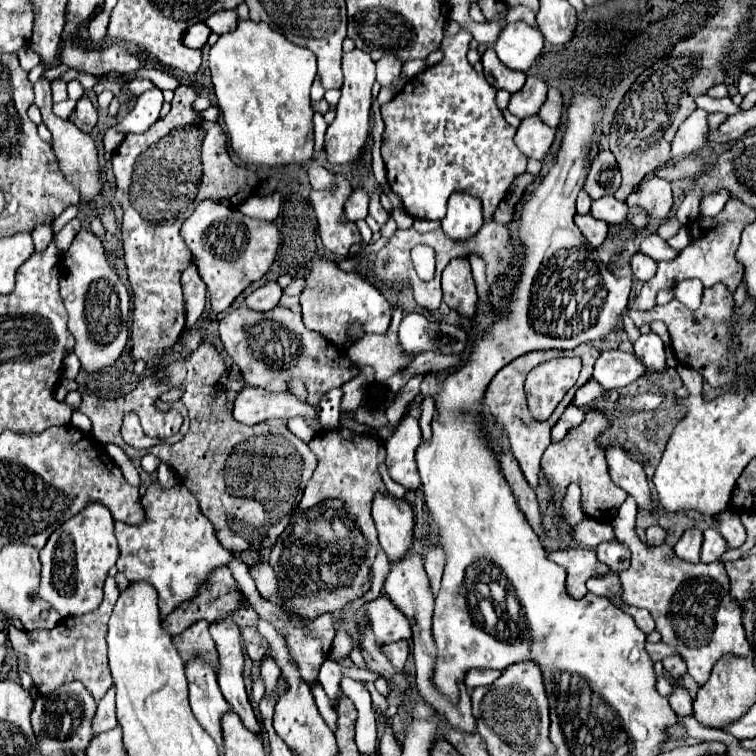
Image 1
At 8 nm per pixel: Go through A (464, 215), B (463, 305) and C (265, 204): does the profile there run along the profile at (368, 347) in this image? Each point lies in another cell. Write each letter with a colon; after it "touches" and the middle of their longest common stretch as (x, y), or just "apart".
A: apart
B: apart
C: apart

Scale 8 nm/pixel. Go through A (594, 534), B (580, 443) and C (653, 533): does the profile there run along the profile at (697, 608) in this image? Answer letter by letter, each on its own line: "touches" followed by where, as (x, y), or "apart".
A: touches (613, 530)
B: touches (618, 508)
C: touches (654, 544)

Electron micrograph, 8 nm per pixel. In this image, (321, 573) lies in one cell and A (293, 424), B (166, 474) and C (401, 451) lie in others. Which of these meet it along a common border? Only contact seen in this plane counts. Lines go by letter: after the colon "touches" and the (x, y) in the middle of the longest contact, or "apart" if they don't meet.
A: touches (311, 439)
B: apart
C: touches (385, 450)

